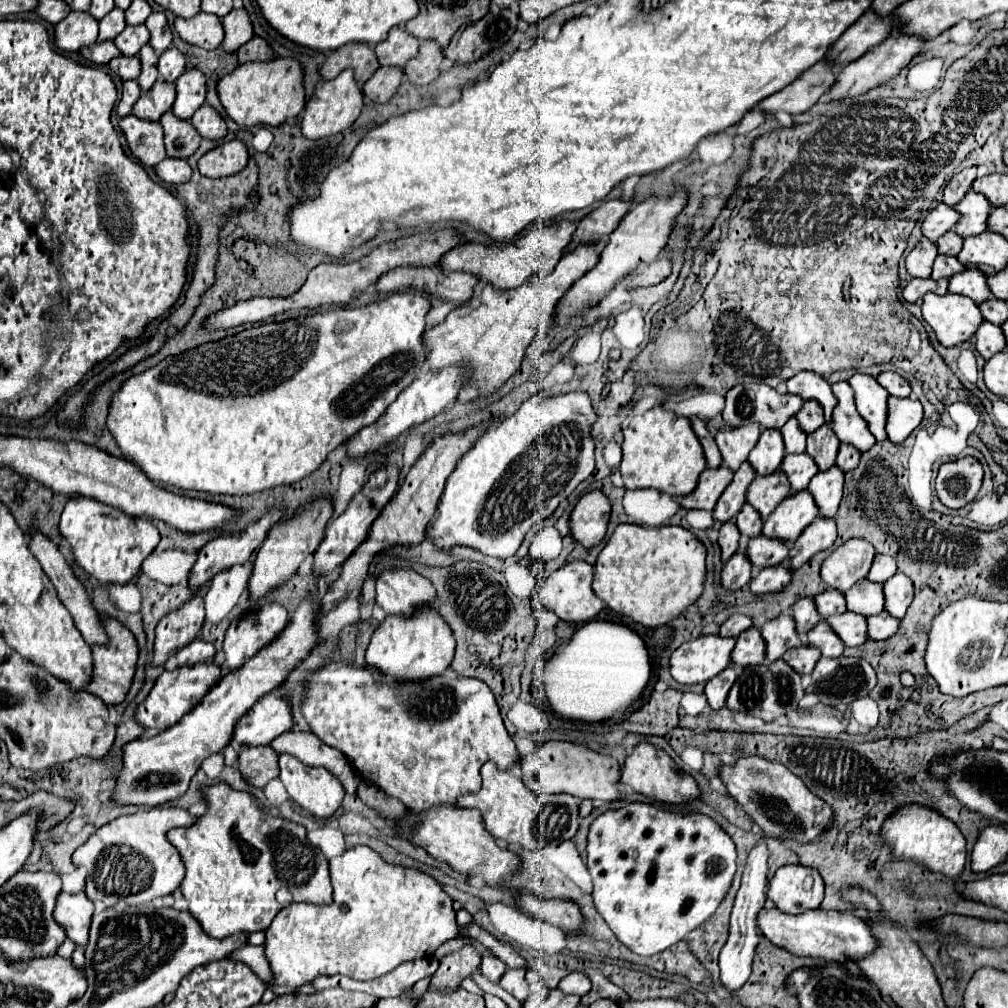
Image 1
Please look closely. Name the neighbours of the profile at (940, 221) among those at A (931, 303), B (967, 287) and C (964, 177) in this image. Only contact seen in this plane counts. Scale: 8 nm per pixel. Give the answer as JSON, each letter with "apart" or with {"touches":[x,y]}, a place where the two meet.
{"A":"apart","B":"apart","C":{"touches":[949,205]}}

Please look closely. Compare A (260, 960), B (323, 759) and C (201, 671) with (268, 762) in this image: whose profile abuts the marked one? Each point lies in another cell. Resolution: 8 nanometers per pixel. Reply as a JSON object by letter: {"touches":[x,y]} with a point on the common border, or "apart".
{"A":"apart","B":{"touches":[274,748]},"C":"apart"}

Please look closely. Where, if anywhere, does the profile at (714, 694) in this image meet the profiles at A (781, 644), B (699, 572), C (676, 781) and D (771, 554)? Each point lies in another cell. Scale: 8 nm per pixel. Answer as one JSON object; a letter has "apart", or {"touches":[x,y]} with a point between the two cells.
{"A":"apart","B":"apart","C":"apart","D":"apart"}

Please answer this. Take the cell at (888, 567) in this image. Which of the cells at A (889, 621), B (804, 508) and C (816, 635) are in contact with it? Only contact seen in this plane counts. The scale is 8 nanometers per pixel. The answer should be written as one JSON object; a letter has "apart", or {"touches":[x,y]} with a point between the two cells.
{"A":"apart","B":"apart","C":"apart"}

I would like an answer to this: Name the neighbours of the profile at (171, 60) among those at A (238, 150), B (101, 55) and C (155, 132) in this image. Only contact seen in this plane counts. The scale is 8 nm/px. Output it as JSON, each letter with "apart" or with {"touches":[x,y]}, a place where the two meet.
{"A":"apart","B":"apart","C":"apart"}

